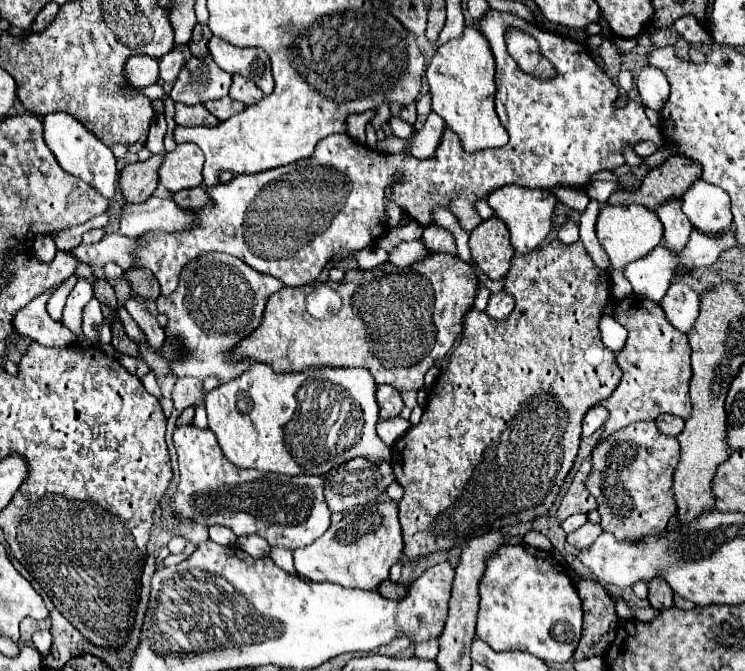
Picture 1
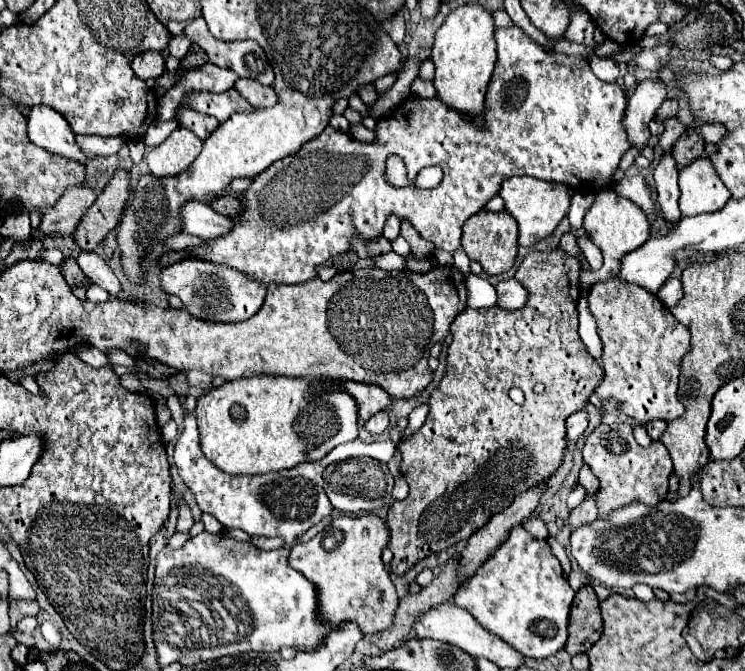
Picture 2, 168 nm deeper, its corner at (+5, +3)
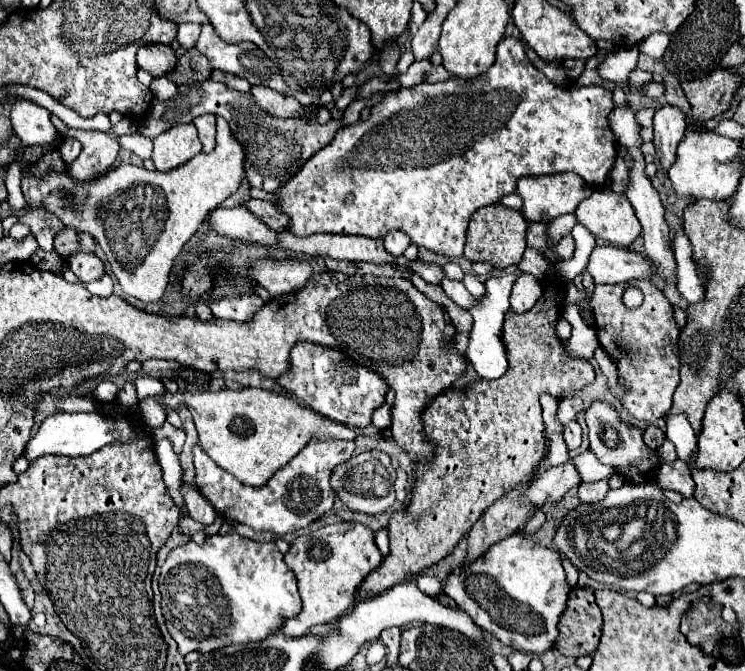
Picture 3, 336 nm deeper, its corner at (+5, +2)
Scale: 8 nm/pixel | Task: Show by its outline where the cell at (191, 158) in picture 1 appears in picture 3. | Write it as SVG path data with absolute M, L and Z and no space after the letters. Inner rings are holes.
M182 124L154 138L152 162L156 170L168 172L192 160L198 152L202 152L202 144L194 124Z

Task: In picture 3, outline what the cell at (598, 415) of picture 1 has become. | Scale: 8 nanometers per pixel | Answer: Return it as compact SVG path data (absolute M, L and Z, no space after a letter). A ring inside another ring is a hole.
M572 420L564 426L564 440L566 440L566 446L570 450L580 446L580 436L582 436L582 430L580 430L580 424L576 420Z

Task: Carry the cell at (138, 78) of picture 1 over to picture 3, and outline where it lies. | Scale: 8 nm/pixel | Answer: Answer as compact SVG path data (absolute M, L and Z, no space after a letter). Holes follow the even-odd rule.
M148 44L138 50L138 66L152 76L164 76L176 66L176 54L170 46Z

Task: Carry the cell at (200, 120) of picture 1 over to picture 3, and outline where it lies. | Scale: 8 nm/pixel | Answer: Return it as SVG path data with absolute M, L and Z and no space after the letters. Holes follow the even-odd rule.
M204 114L204 116L194 118L192 124L196 126L198 136L200 136L202 144L204 144L204 152L212 152L212 150L214 150L214 144L216 144L216 142L214 142L214 134L216 134L216 116Z

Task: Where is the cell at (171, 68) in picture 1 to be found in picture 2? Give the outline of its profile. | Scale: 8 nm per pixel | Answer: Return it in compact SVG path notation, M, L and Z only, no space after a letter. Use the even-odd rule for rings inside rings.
M182 33L182 35L176 35L176 37L172 37L170 39L170 45L168 45L168 49L170 49L170 55L172 57L178 57L178 59L182 59L184 55L186 55L186 51L188 51L188 47L190 47L190 39Z

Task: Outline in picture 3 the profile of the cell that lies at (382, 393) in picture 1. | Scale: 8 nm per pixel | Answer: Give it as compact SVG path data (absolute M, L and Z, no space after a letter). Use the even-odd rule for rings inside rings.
M306 342L292 348L292 370L282 374L278 382L300 404L350 428L368 426L372 412L384 404L388 392L388 384L380 378L380 374L348 360L342 352Z

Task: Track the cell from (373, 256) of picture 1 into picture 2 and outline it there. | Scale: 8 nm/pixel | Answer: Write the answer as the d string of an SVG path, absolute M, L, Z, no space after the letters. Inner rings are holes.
M394 251L376 257L376 259L374 259L374 265L380 267L380 269L384 269L384 271L402 271L402 269L406 269L406 261L404 261L404 257L396 255Z

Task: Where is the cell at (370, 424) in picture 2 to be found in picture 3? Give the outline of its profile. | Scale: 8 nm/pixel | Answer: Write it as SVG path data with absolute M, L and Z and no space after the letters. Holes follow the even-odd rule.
M382 404L378 410L374 410L372 414L372 424L376 428L388 428L390 426L390 406L388 404Z

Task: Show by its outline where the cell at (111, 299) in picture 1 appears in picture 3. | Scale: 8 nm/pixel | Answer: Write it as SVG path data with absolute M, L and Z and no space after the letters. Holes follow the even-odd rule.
M36 250L36 254L32 254L30 262L36 266L36 268L42 268L42 270L48 270L48 272L56 272L56 274L62 274L68 264L62 256L56 256L52 252L42 252L42 250Z

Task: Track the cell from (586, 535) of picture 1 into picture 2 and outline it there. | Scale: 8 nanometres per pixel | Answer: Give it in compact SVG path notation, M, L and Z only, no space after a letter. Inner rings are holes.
M588 495L576 509L572 509L572 513L570 513L570 527L576 529L580 523L590 523L596 517L598 517L596 495Z

